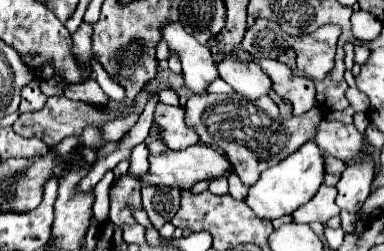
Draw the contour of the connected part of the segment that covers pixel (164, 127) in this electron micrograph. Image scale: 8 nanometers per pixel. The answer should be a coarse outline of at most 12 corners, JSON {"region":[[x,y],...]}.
{"region":[[159,102],[155,122],[169,148],[193,146],[197,132],[185,124],[185,108]]}

